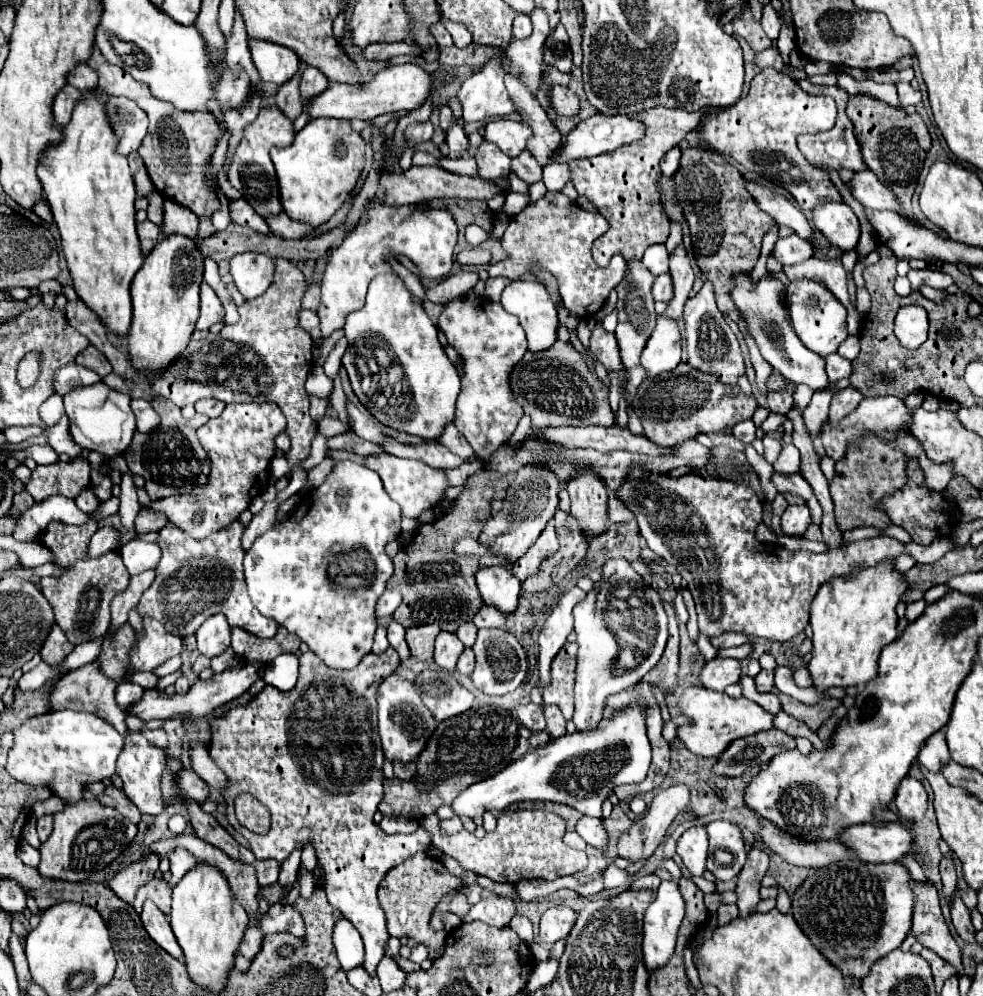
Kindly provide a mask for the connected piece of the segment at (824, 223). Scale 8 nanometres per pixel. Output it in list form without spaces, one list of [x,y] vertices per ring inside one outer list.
[[[824,202],[814,210],[814,226],[828,238],[830,244],[848,252],[856,248],[860,238],[860,222],[856,214],[840,202]]]

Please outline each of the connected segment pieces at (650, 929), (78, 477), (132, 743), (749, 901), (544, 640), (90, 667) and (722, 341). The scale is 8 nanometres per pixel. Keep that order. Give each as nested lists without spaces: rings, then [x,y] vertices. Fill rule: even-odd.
[[[664,880],[658,888],[656,900],[648,906],[646,916],[644,916],[644,942],[642,942],[642,954],[644,954],[644,964],[648,972],[658,970],[664,966],[670,956],[674,954],[674,944],[676,944],[676,932],[680,928],[680,922],[684,918],[684,900],[678,892],[678,880]]]
[[[76,458],[70,462],[56,462],[50,466],[38,466],[32,472],[30,492],[34,502],[42,502],[52,494],[76,498],[90,484],[88,460]]]
[[[130,732],[130,736],[126,738],[126,744],[124,744],[124,750],[118,758],[116,772],[120,774],[120,778],[124,782],[122,790],[138,806],[138,810],[142,814],[158,816],[164,812],[164,802],[162,802],[162,792],[160,792],[160,778],[162,778],[164,770],[166,770],[166,752],[156,746],[150,746],[140,732]]]
[[[756,846],[750,850],[748,860],[742,868],[742,872],[738,874],[738,886],[736,886],[736,896],[738,896],[738,908],[740,908],[740,916],[748,916],[752,914],[754,906],[760,902],[760,880],[764,878],[768,870],[768,854],[764,848]]]
[[[572,588],[566,592],[558,606],[550,612],[550,616],[544,622],[544,628],[540,632],[538,644],[540,644],[540,654],[538,654],[538,676],[540,676],[540,686],[550,684],[550,664],[554,660],[554,654],[566,644],[568,634],[574,628],[574,618],[572,618],[572,608],[586,598],[586,592],[580,588]]]
[[[98,660],[66,674],[62,680],[58,680],[58,684],[54,686],[52,694],[50,694],[50,704],[52,710],[80,710],[80,712],[92,712],[100,718],[104,718],[106,722],[110,722],[124,738],[130,732],[126,726],[126,714],[120,710],[120,706],[114,700],[114,692],[116,692],[116,680],[106,678],[106,674],[102,674],[102,670],[98,670]]]
[[[710,280],[704,282],[700,292],[694,298],[686,300],[684,306],[684,324],[686,324],[686,356],[688,364],[708,372],[716,374],[722,384],[726,386],[736,386],[738,376],[744,374],[744,360],[740,352],[740,344],[726,324],[722,312],[716,308],[716,298],[714,298],[714,286]]]

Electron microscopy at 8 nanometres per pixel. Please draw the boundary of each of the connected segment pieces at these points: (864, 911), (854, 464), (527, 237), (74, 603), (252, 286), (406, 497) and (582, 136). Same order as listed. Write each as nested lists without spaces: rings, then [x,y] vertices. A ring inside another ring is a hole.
[[[858,858],[834,862],[822,870],[810,870],[808,878],[800,884],[792,898],[792,914],[810,942],[844,974],[844,978],[862,980],[870,972],[870,966],[878,962],[878,958],[900,948],[910,932],[914,894],[908,886],[908,880],[910,874],[900,862],[866,864]]]
[[[908,432],[900,434],[898,440],[894,442],[882,442],[880,438],[868,436],[862,438],[858,444],[848,448],[848,454],[844,460],[836,462],[836,476],[830,484],[830,494],[834,498],[834,506],[842,508],[836,510],[836,520],[840,530],[852,530],[852,528],[860,528],[860,526],[876,526],[876,528],[886,528],[890,526],[890,522],[886,520],[886,514],[882,514],[880,510],[876,510],[874,506],[878,504],[878,500],[886,494],[892,494],[894,490],[898,490],[900,486],[906,484],[906,456],[916,456],[924,476],[926,476],[926,484],[932,490],[942,492],[950,478],[952,478],[952,466],[950,464],[934,464],[932,460],[928,460],[922,444]]]
[[[546,192],[542,200],[526,206],[518,216],[510,220],[502,238],[502,248],[508,256],[506,260],[492,264],[488,274],[506,276],[515,281],[530,274],[531,264],[534,264],[556,278],[564,306],[578,318],[586,318],[592,310],[600,310],[604,306],[608,294],[618,282],[622,282],[626,270],[622,256],[616,256],[608,268],[596,266],[590,248],[592,242],[606,230],[608,222],[598,212],[584,210],[576,200],[570,200],[562,192]]]
[[[90,518],[80,526],[70,526],[64,522],[48,522],[42,532],[42,544],[54,552],[56,566],[62,568],[60,576],[42,578],[42,594],[54,608],[56,624],[66,632],[70,642],[80,644],[86,638],[104,636],[110,626],[110,604],[114,596],[126,590],[130,582],[130,574],[122,564],[120,552],[112,550],[100,558],[88,558],[88,544],[92,534],[98,530],[98,522]],[[88,558],[88,560],[84,560]]]
[[[242,252],[230,260],[230,274],[246,300],[262,296],[272,284],[274,260],[258,252]]]
[[[378,454],[378,456],[368,456],[366,466],[370,470],[378,472],[378,476],[384,482],[386,492],[390,494],[390,498],[394,502],[400,504],[402,516],[408,516],[408,518],[418,518],[424,510],[436,506],[450,486],[444,470],[434,470],[428,464],[418,462],[418,460],[402,460],[402,458],[390,456],[390,454]]]
[[[594,114],[582,122],[576,124],[576,128],[572,128],[566,138],[562,138],[562,154],[558,154],[558,158],[554,158],[554,162],[558,164],[568,164],[570,160],[582,160],[582,158],[592,158],[604,152],[612,152],[622,144],[630,144],[638,138],[642,138],[644,134],[644,126],[638,120],[630,120],[626,116],[604,116],[604,114]]]

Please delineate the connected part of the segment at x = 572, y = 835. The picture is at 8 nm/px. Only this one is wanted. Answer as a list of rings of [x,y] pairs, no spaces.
[[[576,831],[566,832],[563,837],[564,843],[576,850],[584,850],[587,846],[586,842],[578,835]]]

